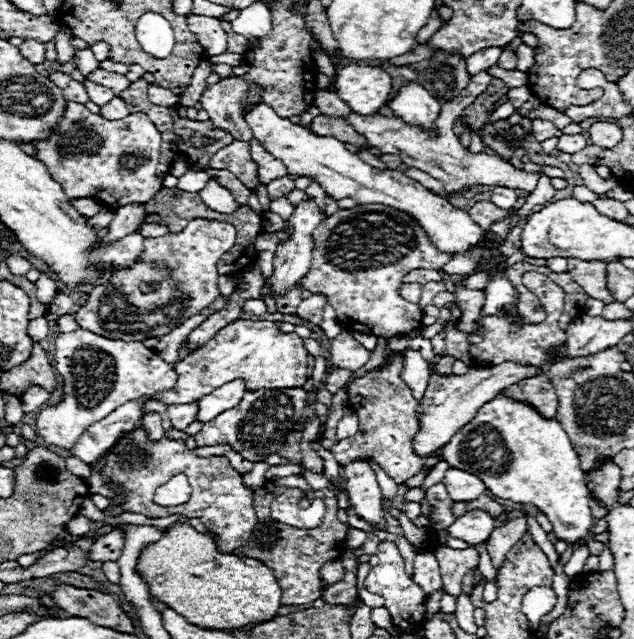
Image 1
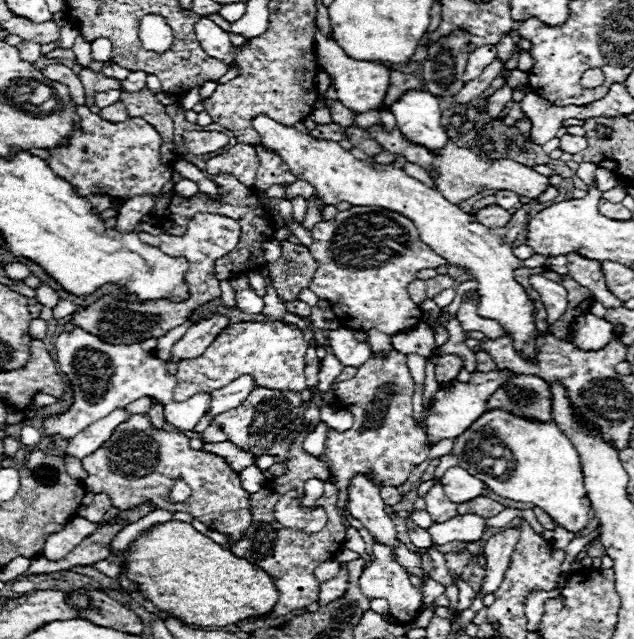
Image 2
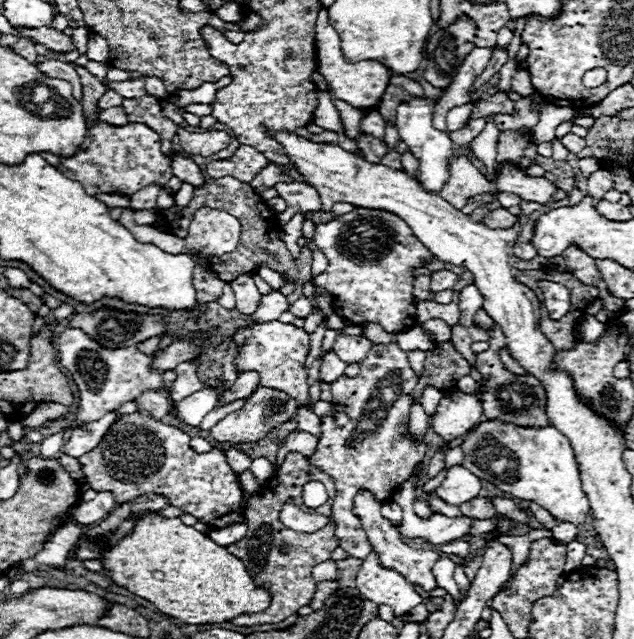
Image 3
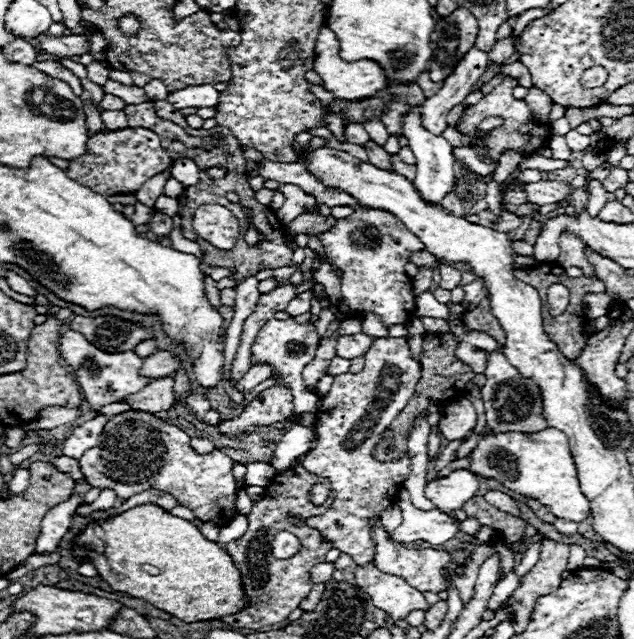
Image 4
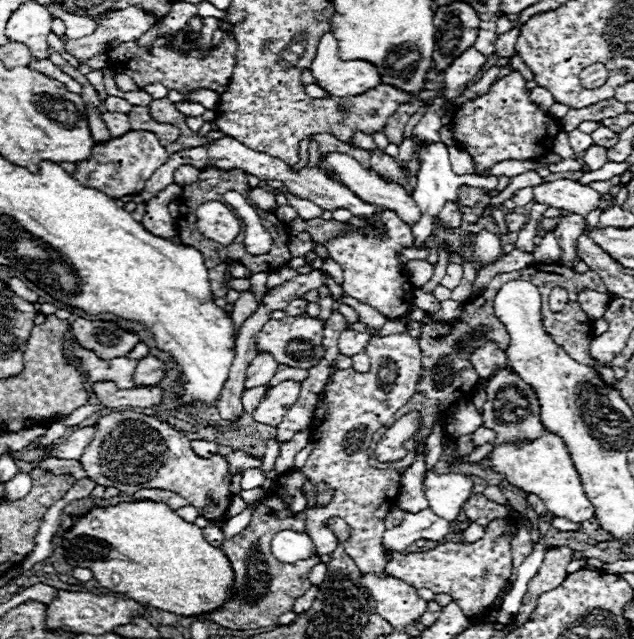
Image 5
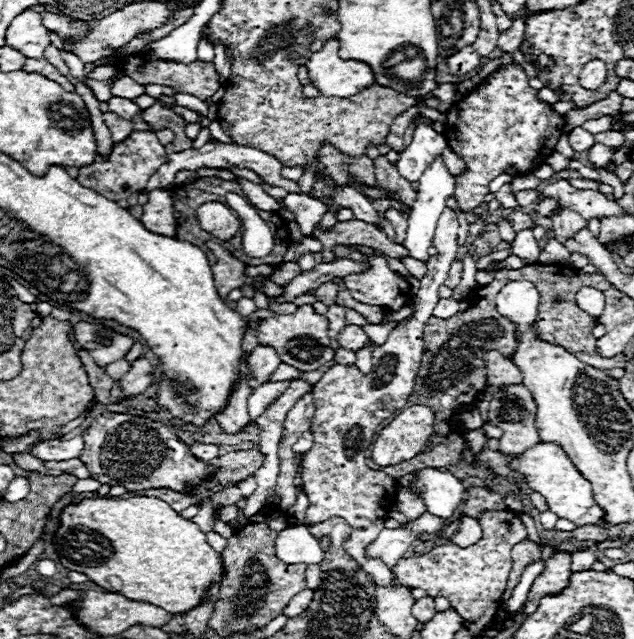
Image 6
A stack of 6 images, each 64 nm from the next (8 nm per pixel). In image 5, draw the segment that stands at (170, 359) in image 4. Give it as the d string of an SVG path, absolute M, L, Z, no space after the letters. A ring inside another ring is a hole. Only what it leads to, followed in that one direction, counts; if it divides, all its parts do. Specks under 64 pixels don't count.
M146 356L138 362L136 372L134 372L134 380L140 386L152 386L156 382L160 382L166 376L166 362L162 362L156 356Z

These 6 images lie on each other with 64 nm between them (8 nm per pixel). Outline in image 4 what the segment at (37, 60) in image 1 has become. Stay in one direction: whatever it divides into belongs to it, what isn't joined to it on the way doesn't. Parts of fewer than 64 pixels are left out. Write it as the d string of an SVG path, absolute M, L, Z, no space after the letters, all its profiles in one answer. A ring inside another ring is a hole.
M16 38L12 44L4 46L2 50L4 50L4 54L6 54L10 60L14 60L14 62L24 62L24 64L34 64L34 62L36 62L36 54L38 54L38 52L32 48L32 44L28 44L26 40L20 40L20 38Z

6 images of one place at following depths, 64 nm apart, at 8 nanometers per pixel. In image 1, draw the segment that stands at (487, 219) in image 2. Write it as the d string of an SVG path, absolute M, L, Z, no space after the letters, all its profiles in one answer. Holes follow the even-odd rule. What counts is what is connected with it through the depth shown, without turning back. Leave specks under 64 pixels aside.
M482 200L482 202L476 202L472 208L466 210L472 220L476 220L476 224L480 224L482 228L488 228L492 222L504 218L504 210L502 208L496 208L492 202L488 200Z

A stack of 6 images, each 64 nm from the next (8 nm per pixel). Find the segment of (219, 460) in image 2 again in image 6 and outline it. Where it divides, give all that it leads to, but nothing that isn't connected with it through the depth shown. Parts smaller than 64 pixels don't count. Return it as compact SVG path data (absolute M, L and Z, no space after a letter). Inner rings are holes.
M114 412L102 414L94 418L88 430L84 430L84 440L80 460L88 464L90 478L110 486L124 486L128 492L144 488L172 488L174 492L190 494L194 484L208 480L210 474L216 472L214 466L194 458L190 446L182 442L172 428L144 416Z

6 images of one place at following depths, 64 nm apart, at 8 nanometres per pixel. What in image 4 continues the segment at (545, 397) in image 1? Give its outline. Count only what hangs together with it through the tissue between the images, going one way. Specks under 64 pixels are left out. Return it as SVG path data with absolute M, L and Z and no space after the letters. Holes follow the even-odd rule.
M498 346L498 350L486 354L486 384L482 386L482 400L486 410L486 426L494 432L540 432L548 424L542 418L542 392L534 380L524 378L514 366L508 364L506 356L502 354L504 346ZM502 420L514 420L514 422L502 422Z

